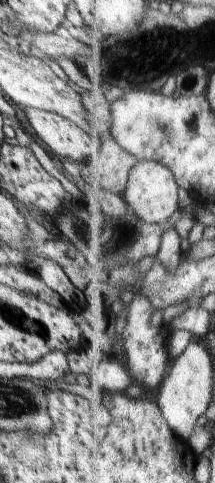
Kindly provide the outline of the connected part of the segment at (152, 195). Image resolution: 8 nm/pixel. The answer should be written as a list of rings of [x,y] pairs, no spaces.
[[[141,160],[131,173],[131,180],[124,196],[140,217],[150,223],[161,223],[168,227],[168,223],[172,221],[171,217],[181,208],[180,186],[179,177],[171,166],[156,160]]]

